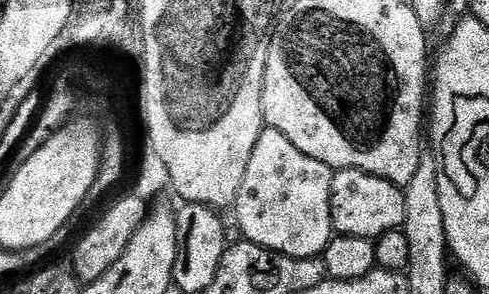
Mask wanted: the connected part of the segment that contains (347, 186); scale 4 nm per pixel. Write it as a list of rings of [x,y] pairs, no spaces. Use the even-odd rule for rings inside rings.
[[[334,171],[332,177],[332,221],[339,235],[377,240],[384,233],[399,230],[406,222],[403,188],[363,171]]]

